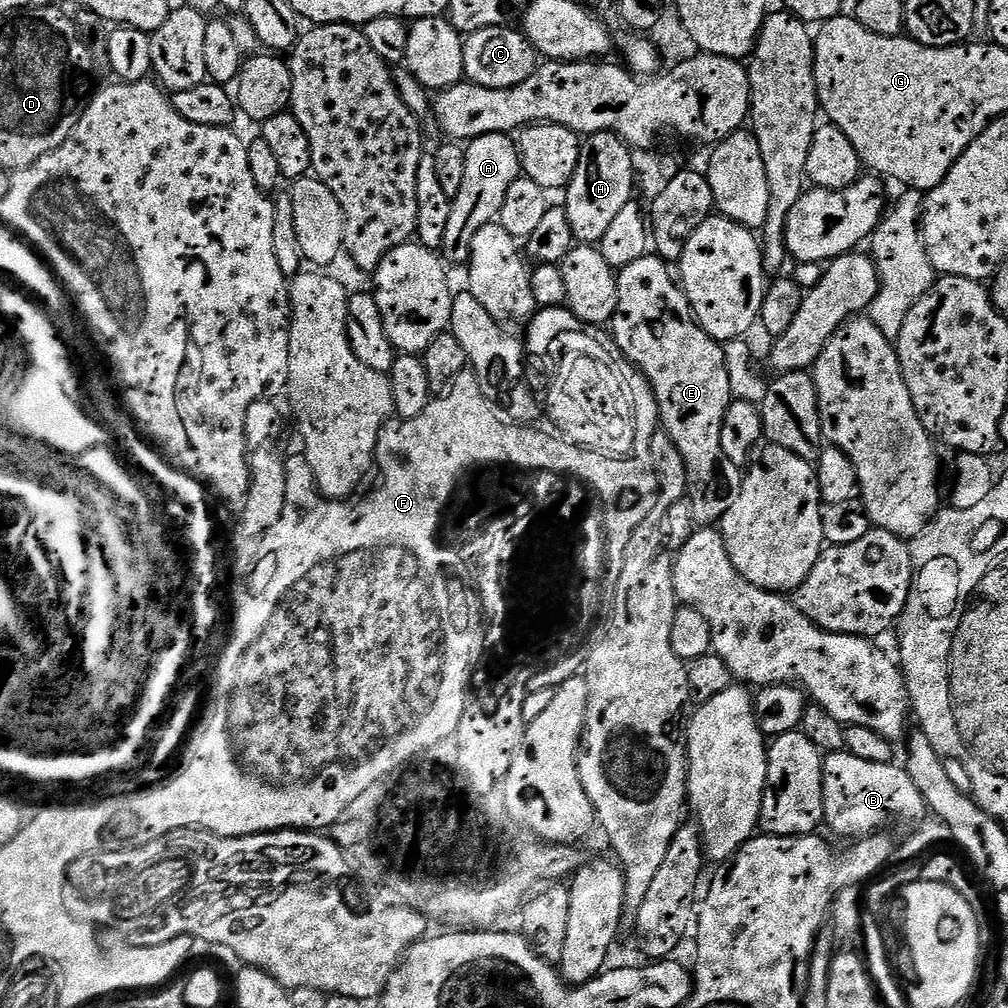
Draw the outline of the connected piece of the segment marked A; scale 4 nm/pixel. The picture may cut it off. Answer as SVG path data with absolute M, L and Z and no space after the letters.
M503 132L479 136L476 140L467 141L466 178L462 178L462 190L452 201L450 222L446 225L446 238L442 249L449 261L460 266L467 265L472 259L472 243L474 234L482 230L482 226L493 223L502 210L502 202L506 202L506 190L512 183L520 179L520 150L517 141Z

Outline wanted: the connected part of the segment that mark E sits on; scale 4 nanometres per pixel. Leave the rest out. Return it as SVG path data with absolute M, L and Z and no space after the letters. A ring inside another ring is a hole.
M645 254L637 261L625 264L619 269L618 306L610 321L610 332L615 347L620 347L619 355L629 365L635 366L652 384L653 392L660 407L660 421L663 431L672 435L680 456L684 459L684 468L688 471L686 500L690 505L690 515L697 525L716 526L730 510L732 500L726 493L720 492L716 481L716 471L720 460L725 459L722 446L722 426L726 410L734 399L730 388L730 376L727 374L726 358L721 341L715 340L696 320L688 295L678 283L673 269L656 254Z

